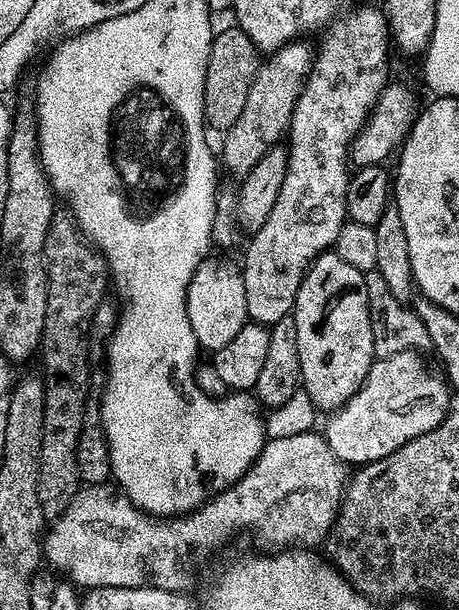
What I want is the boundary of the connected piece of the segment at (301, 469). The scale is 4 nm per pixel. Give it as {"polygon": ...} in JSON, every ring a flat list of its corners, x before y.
{"polygon":[[315,432,285,435,285,439,270,438,259,452,259,458,236,485,216,493,198,509,170,519,160,519,143,512,114,484,80,488,42,534,42,556,46,564,48,561,76,586,84,585,82,588,87,591,103,587,147,586,187,591,191,585,191,553,207,553,210,549,221,548,238,529,252,529,265,544,275,545,271,547,314,546,314,541,322,542,331,532,349,480,348,466,333,455,326,436,322,432]]}

